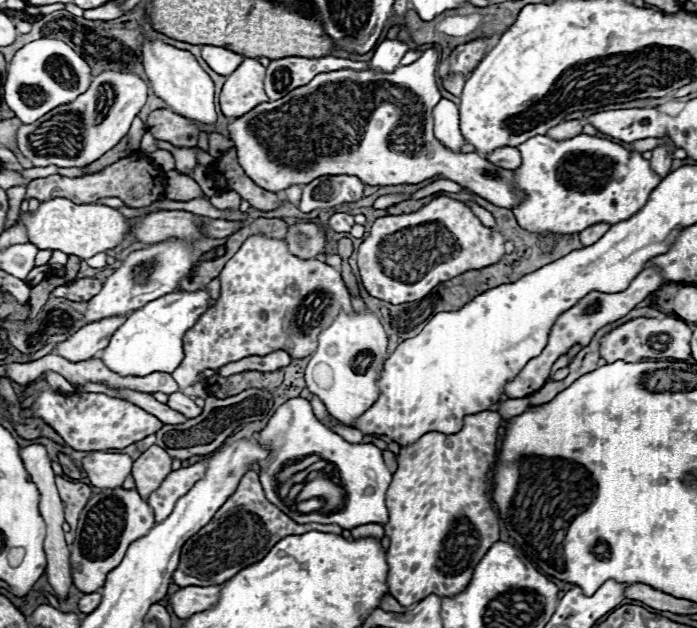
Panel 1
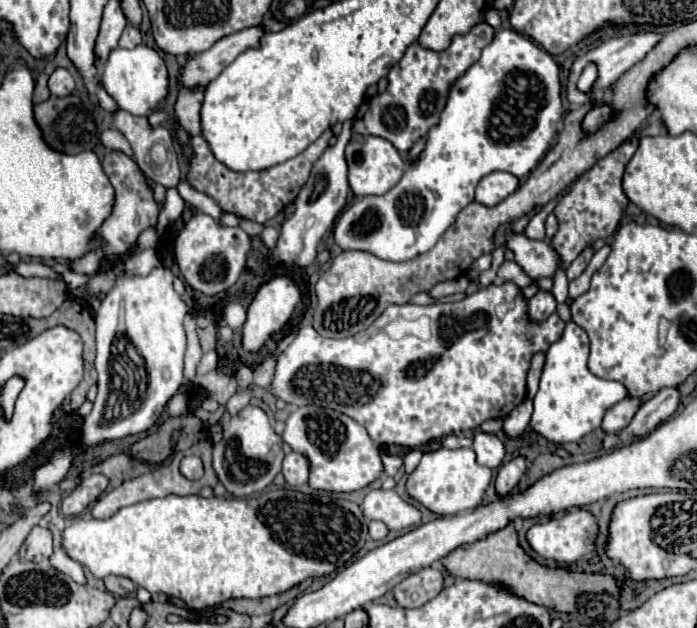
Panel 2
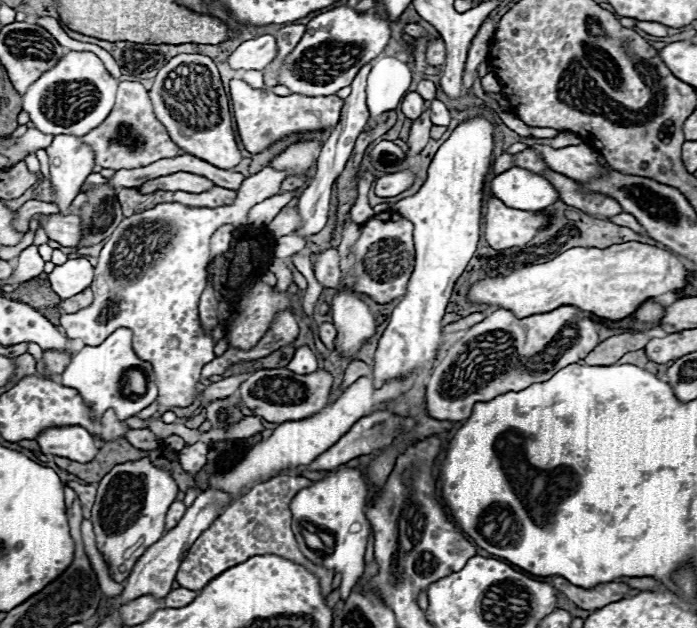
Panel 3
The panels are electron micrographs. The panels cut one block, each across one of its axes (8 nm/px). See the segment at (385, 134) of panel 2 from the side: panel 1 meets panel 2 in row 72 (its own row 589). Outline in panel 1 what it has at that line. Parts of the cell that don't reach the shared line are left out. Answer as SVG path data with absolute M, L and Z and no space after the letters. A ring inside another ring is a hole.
M478 412L464 418L464 426L458 434L428 432L414 444L402 446L396 456L398 470L392 474L392 482L386 494L390 520L384 524L390 546L386 552L388 560L388 592L402 604L410 606L424 600L430 594L454 596L462 592L474 572L478 560L490 550L500 538L498 514L490 502L490 470L496 462L498 452L498 412Z

